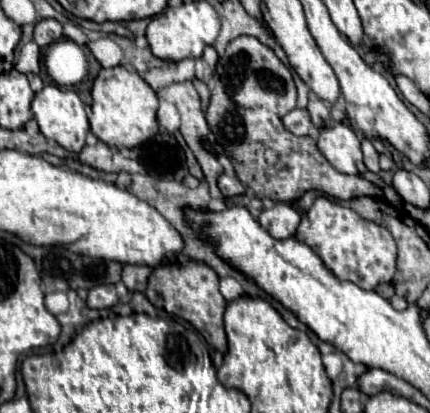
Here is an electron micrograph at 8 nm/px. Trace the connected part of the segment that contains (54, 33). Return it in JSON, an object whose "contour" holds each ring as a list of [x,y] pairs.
{"contour":[[[40,20],[34,28],[34,42],[38,46],[48,46],[62,38],[62,24],[58,20]]]}

